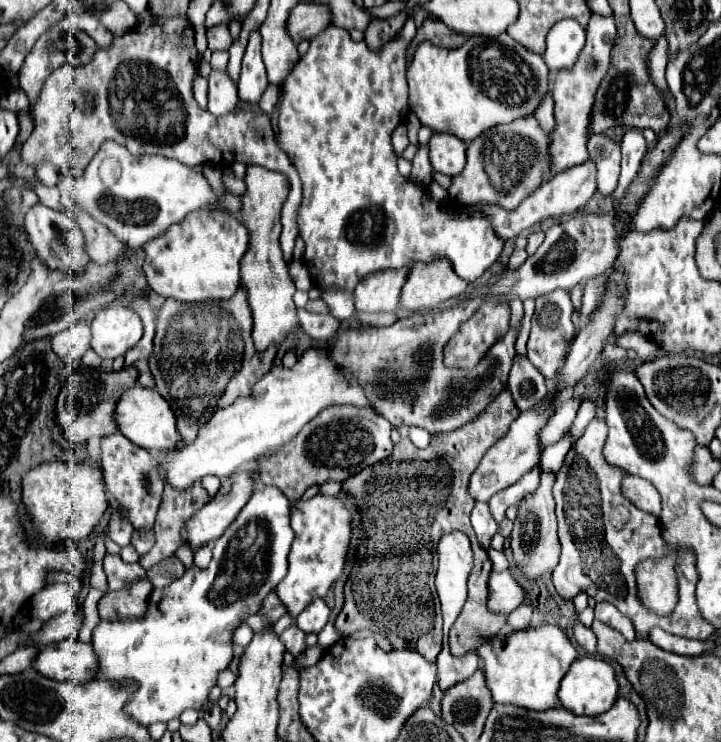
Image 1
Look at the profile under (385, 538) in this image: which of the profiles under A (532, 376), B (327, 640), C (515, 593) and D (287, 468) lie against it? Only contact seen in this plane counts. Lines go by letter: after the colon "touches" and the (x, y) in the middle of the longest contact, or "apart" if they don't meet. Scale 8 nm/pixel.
A: touches (513, 399)
B: touches (336, 628)
C: touches (487, 598)
D: touches (369, 466)

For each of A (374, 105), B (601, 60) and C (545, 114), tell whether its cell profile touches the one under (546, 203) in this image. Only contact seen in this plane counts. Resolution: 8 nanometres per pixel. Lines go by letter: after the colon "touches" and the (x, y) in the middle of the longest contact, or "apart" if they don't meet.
A: touches (492, 226)
B: touches (570, 167)
C: apart

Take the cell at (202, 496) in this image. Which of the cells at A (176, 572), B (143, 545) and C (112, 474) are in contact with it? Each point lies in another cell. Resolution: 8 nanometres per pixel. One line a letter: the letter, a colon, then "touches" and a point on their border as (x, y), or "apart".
A: touches (160, 561)
B: touches (153, 544)
C: touches (160, 505)

